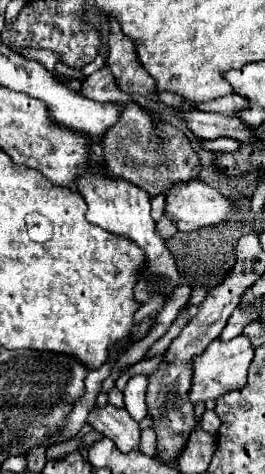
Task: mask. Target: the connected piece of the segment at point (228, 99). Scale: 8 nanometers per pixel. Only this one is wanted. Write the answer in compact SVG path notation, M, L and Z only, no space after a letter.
M229 94L229 96L215 98L215 100L209 100L205 104L199 104L197 108L205 110L205 112L217 112L217 114L223 114L223 116L237 116L247 106L249 106L249 100L245 100L239 94Z

